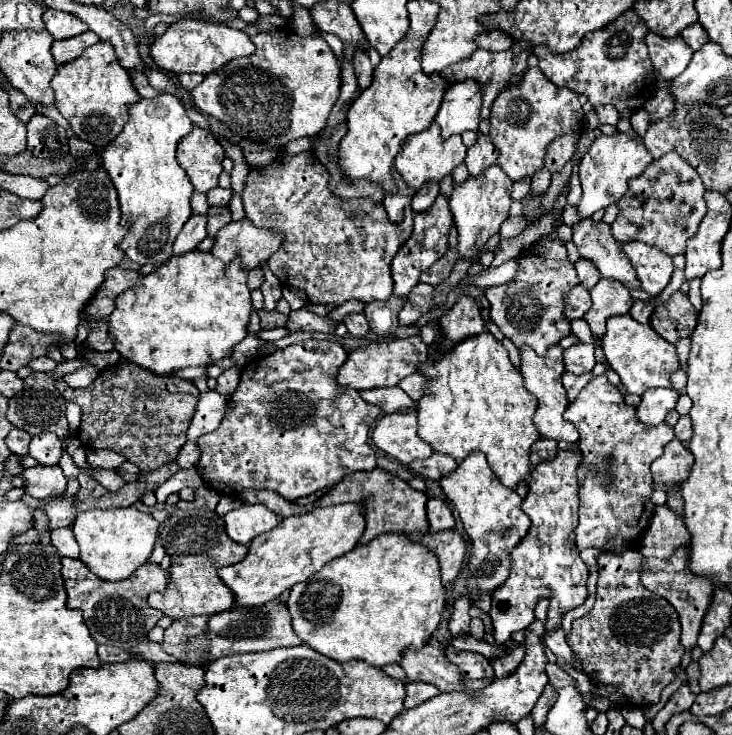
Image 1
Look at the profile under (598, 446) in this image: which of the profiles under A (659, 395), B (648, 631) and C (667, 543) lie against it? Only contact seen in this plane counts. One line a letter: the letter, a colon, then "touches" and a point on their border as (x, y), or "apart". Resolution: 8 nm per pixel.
A: touches (644, 422)
B: touches (617, 552)
C: touches (647, 525)

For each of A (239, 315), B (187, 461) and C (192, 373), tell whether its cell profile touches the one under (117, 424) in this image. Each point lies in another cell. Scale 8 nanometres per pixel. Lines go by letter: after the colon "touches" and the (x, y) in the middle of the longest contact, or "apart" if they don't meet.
A: touches (151, 370)
B: touches (179, 450)
C: touches (182, 378)

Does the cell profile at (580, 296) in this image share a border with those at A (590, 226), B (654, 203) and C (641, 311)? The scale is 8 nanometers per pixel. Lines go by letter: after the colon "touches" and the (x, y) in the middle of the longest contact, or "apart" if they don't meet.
A: apart
B: apart
C: apart

